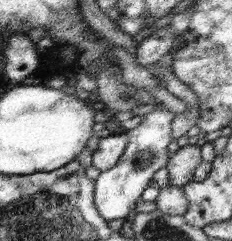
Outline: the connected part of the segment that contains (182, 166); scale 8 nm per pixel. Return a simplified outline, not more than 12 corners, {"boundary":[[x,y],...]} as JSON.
{"boundary":[[194,141],[168,158],[169,186],[193,181],[201,162],[201,143]]}

